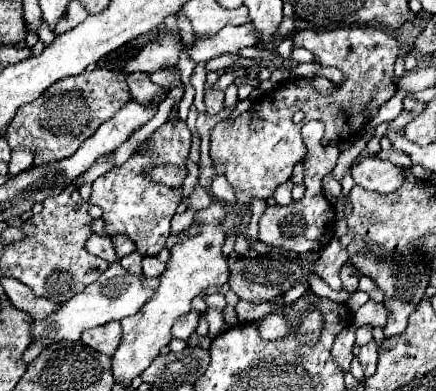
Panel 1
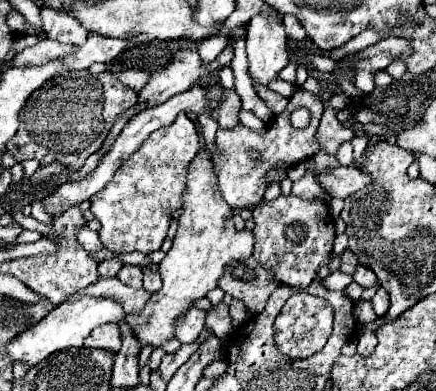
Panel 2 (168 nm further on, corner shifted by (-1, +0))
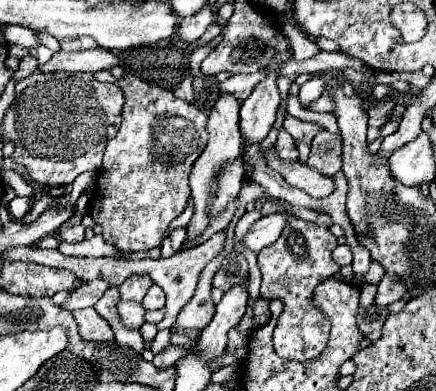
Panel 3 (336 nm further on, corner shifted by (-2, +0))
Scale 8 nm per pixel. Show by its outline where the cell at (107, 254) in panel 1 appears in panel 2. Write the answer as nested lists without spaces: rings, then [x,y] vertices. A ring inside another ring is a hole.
[[[86,225],[76,233],[76,241],[82,245],[82,249],[86,249],[88,253],[96,253],[96,251],[100,251],[104,245],[102,245],[102,241],[100,241],[100,237],[98,237],[98,233],[94,233],[94,231],[90,231]]]

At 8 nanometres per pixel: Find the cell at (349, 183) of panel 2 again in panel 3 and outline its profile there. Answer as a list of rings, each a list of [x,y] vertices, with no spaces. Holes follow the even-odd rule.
[[[269,147],[265,151],[265,159],[267,163],[273,165],[275,171],[279,171],[285,181],[293,187],[299,187],[301,191],[305,191],[307,195],[315,197],[315,199],[325,199],[335,191],[335,179],[327,177],[323,173],[319,173],[317,169],[311,169],[299,161],[283,161],[277,157],[277,149]]]

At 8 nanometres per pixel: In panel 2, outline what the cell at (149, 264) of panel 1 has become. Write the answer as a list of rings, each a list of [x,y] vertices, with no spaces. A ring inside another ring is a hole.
[[[146,269],[146,271],[144,271],[144,289],[146,289],[148,293],[158,293],[158,289],[160,289],[160,287],[162,287],[160,273]]]

